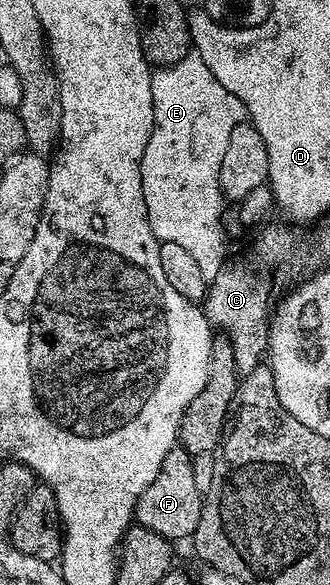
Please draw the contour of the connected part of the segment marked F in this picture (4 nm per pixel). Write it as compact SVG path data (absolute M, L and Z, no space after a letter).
M178 444L167 453L153 484L149 484L137 500L134 521L138 525L170 540L190 539L194 535L205 501L204 491L197 488L193 477L194 463L192 454Z

